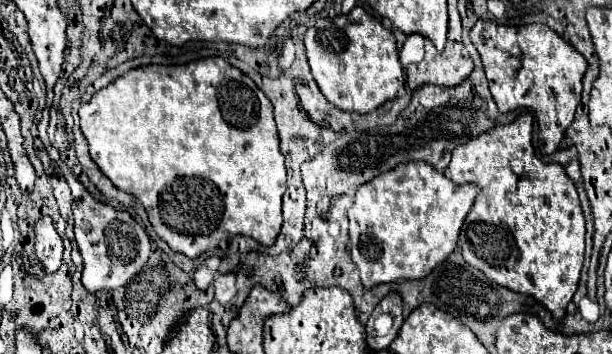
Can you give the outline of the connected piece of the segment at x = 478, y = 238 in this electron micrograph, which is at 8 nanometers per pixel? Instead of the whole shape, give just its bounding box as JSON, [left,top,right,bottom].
[450,114,584,320]

